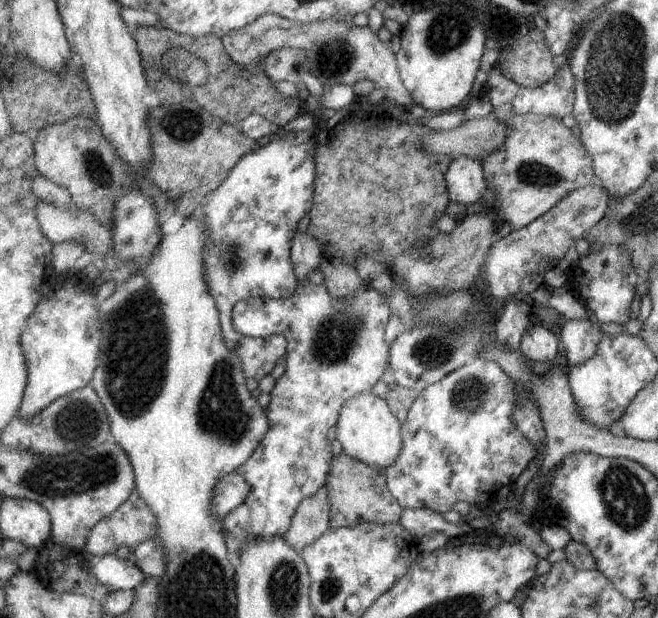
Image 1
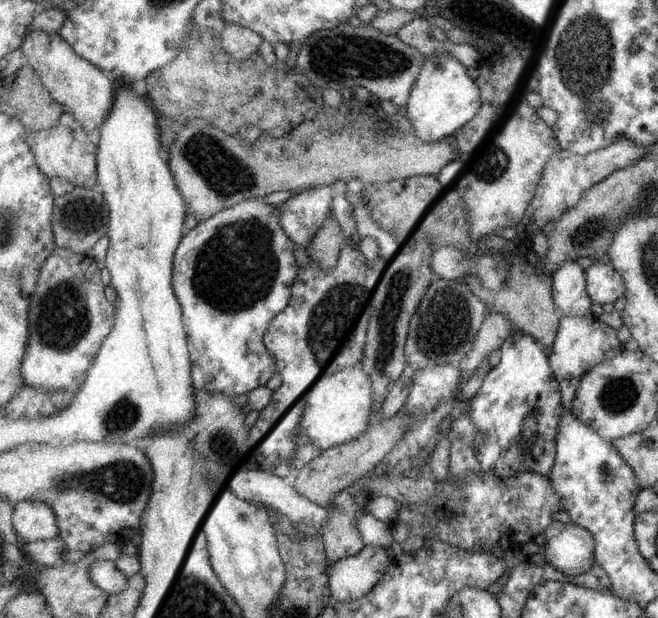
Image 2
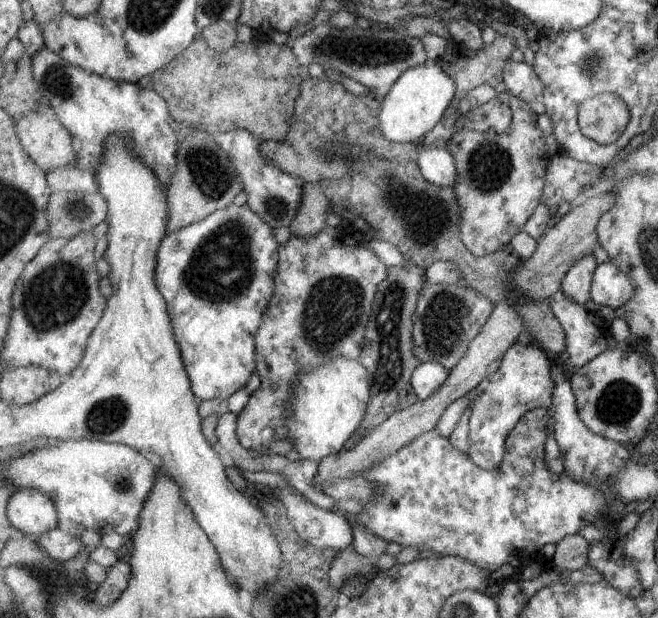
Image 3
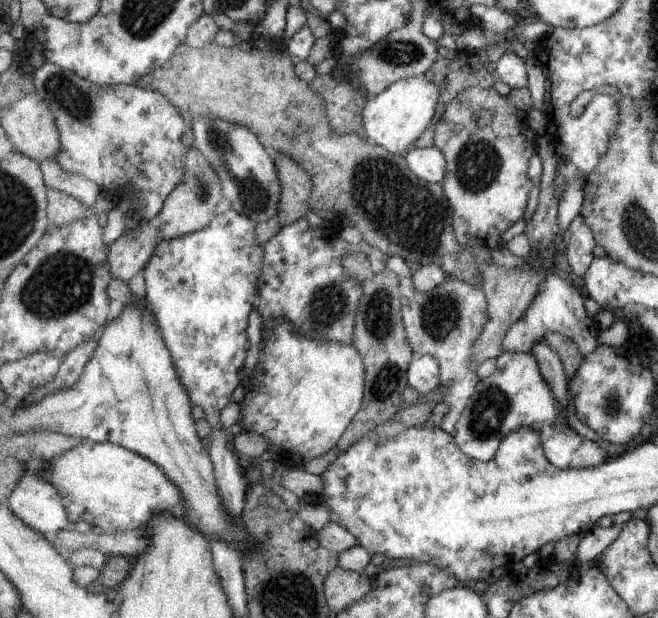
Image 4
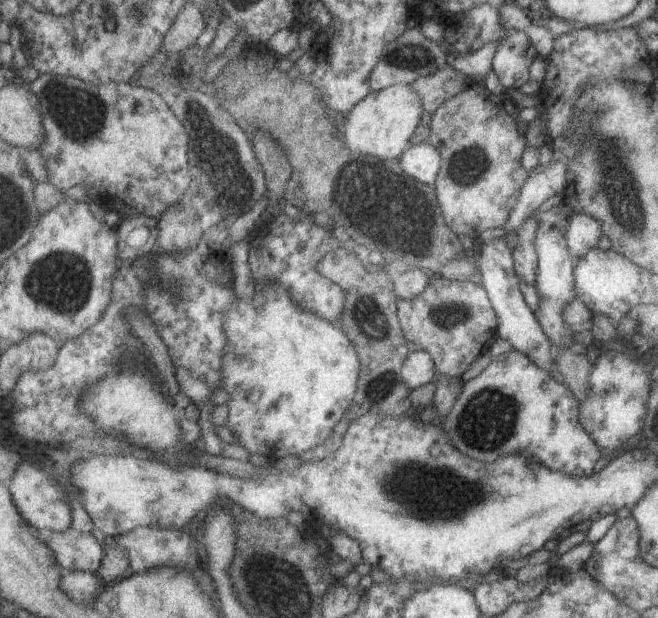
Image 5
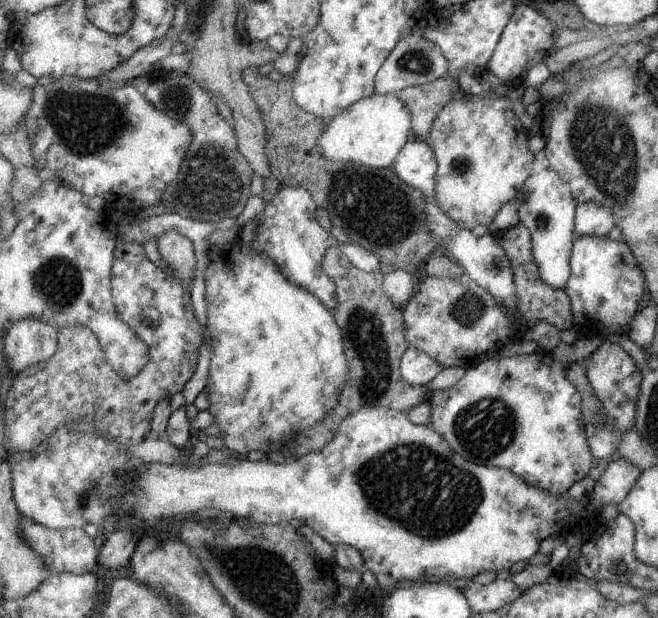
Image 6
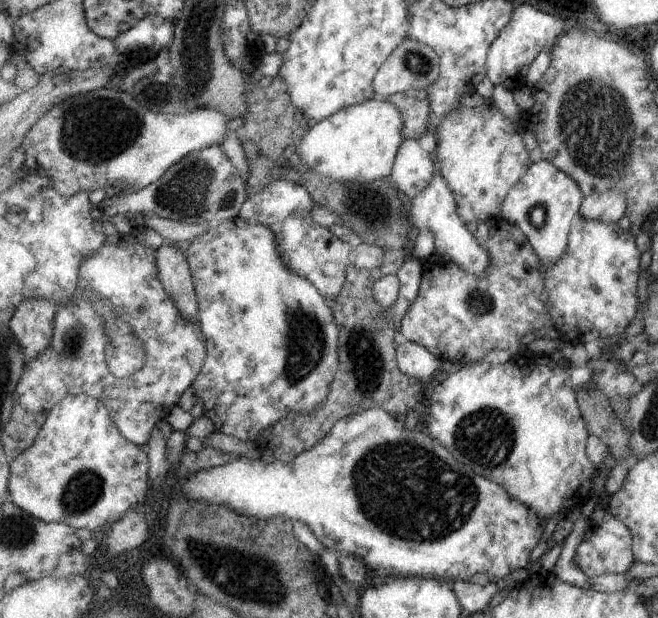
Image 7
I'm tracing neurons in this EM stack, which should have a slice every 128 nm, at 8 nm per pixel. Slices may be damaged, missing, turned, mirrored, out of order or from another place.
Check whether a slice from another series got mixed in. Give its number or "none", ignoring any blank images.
none

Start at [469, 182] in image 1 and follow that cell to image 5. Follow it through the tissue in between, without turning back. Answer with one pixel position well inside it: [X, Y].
[423, 162]

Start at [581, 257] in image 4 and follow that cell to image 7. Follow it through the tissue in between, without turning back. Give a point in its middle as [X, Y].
[611, 207]

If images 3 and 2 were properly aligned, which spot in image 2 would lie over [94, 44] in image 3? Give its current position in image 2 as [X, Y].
[98, 47]

